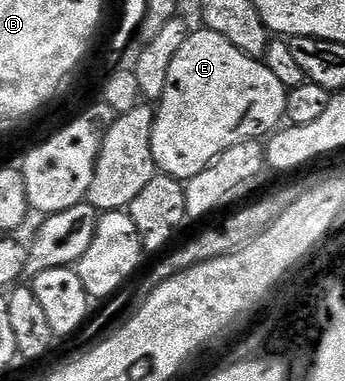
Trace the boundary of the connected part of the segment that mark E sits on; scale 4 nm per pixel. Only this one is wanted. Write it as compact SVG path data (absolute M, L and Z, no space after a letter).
M198 29L194 35L193 32L186 34L179 53L175 53L167 69L167 85L155 107L156 119L150 147L156 170L162 175L184 181L203 173L203 169L207 169L207 165L223 153L223 149L231 149L231 145L239 145L239 141L248 139L264 140L282 126L288 96L286 87L264 61L247 57L247 53L239 53L227 37L219 37L219 33L204 29Z

